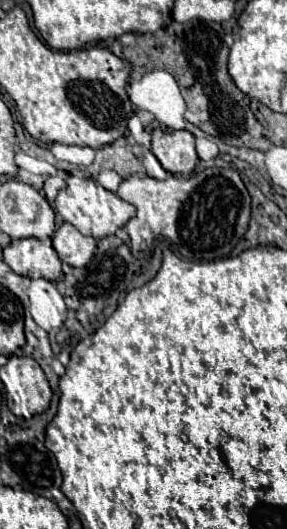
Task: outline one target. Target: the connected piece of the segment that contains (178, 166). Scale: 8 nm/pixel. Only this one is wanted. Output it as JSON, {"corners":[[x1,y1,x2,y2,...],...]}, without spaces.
{"corners":[[155,128,151,152,161,162,161,166,175,176,189,176,199,162,195,152,195,136,187,130,169,132]]}

